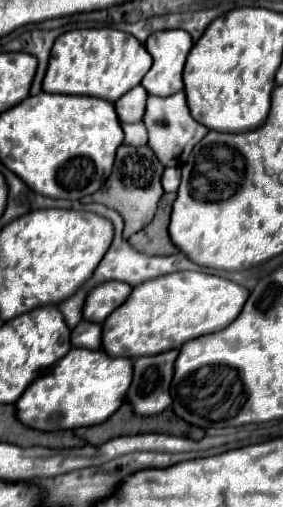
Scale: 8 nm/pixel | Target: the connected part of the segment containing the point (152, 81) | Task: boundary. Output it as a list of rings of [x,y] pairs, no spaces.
[[[167,29],[147,37],[145,49],[153,57],[153,65],[141,85],[149,95],[167,97],[183,89],[181,73],[191,47],[193,41],[183,29]]]

